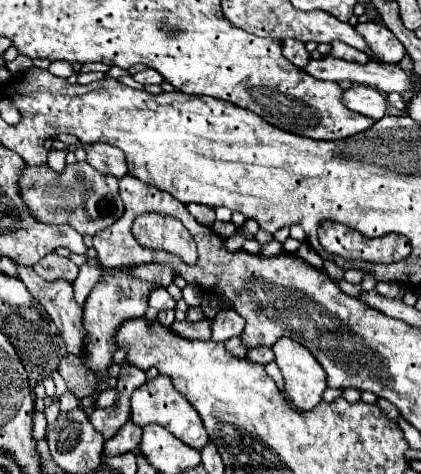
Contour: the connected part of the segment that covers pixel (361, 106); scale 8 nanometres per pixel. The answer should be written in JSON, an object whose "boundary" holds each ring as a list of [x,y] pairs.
{"boundary":[[[353,84],[349,90],[345,90],[343,102],[349,110],[359,112],[375,122],[379,122],[389,108],[387,98],[379,90],[369,88],[369,86],[361,86],[361,84]]]}

